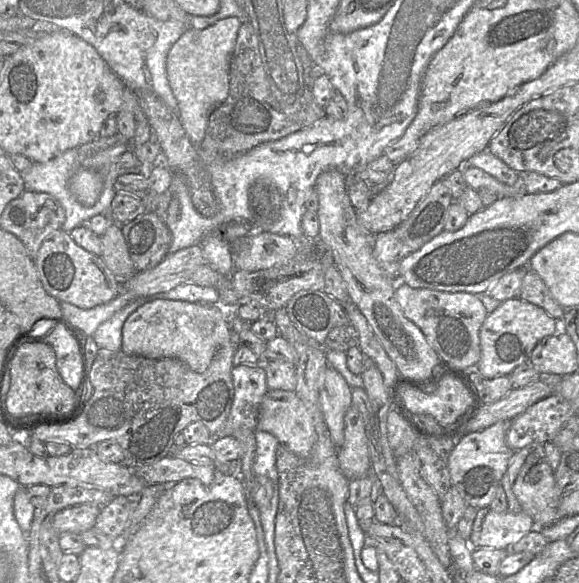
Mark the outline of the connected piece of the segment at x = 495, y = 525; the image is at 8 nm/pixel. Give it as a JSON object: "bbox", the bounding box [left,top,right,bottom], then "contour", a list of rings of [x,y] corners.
{"bbox":[466,510,534,552],"contour":[[[489,510],[481,525],[478,547],[466,539],[467,548],[470,551],[477,548],[493,548],[510,552],[511,547],[534,527],[533,519],[523,511],[497,513]]]}

